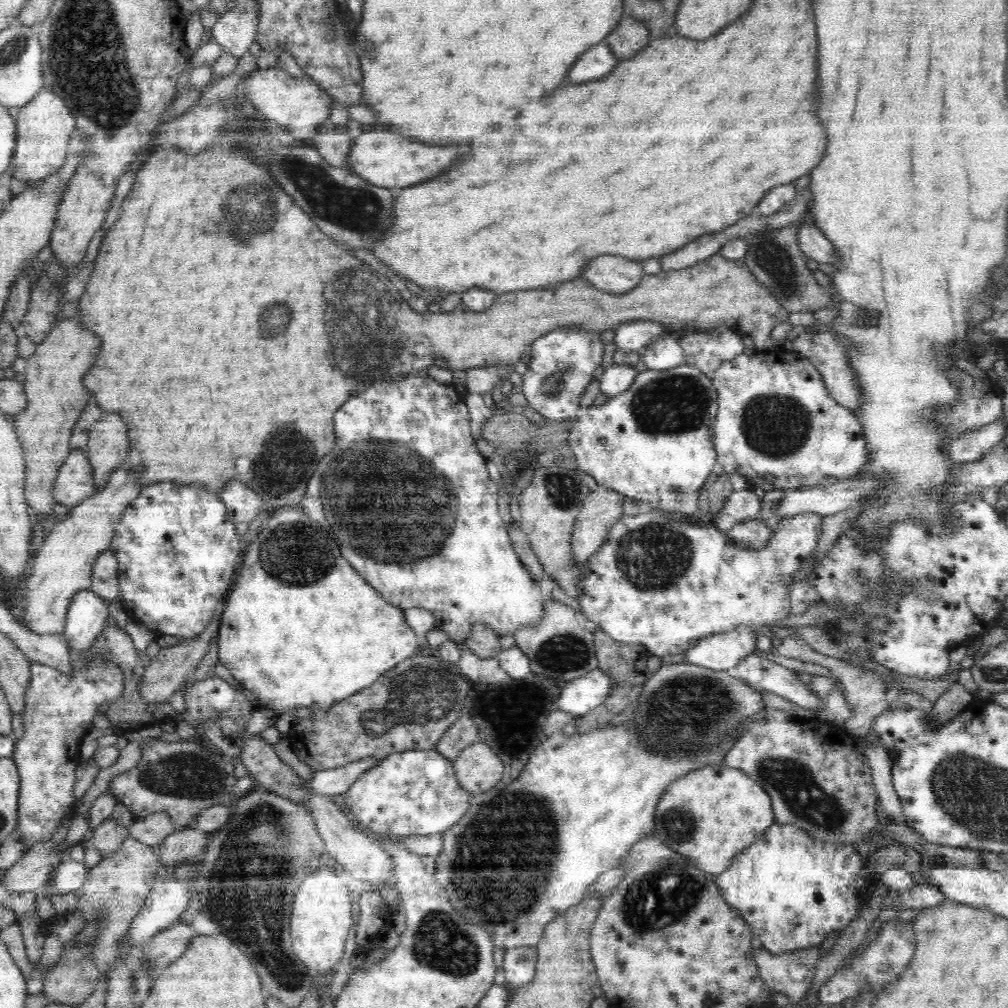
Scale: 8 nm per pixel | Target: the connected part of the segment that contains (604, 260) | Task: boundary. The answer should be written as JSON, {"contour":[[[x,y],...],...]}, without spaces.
{"contour":[[[598,256],[588,266],[582,268],[581,278],[586,279],[592,286],[608,294],[624,294],[640,284],[644,276],[642,263],[628,260],[624,256]]]}

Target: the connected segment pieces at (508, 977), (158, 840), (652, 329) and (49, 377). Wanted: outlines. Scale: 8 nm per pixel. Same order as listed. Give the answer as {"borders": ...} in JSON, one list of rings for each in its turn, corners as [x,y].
{"borders":[[[[536,946],[506,950],[501,966],[505,976],[505,985],[515,991],[522,985],[528,984],[534,978],[536,965]]],[[[154,813],[141,820],[136,820],[128,829],[129,836],[134,840],[157,848],[178,827],[172,822],[168,814]]],[[[632,320],[616,328],[613,341],[617,350],[632,352],[632,350],[642,350],[654,339],[660,338],[669,331],[655,320]]],[[[76,316],[65,321],[56,321],[46,338],[38,344],[36,352],[26,359],[26,382],[23,387],[27,398],[27,407],[12,417],[18,440],[20,441],[25,458],[25,497],[29,506],[30,514],[36,516],[36,520],[46,522],[46,516],[53,512],[55,500],[53,488],[60,466],[70,454],[72,448],[69,440],[72,436],[76,421],[90,400],[88,390],[82,384],[82,376],[90,370],[100,350],[100,340],[92,334],[84,332]]]]}

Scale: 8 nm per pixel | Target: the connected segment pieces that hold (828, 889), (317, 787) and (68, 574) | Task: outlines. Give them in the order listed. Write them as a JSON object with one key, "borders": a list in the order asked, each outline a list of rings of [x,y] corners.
{"borders":[[[[775,822],[756,839],[756,844],[731,860],[728,870],[715,875],[715,881],[724,900],[743,917],[755,938],[762,942],[762,948],[777,955],[802,951],[822,944],[833,930],[838,938],[843,928],[859,915],[870,887],[880,881],[880,876],[867,874],[867,858],[861,859],[858,854],[857,848],[816,840],[802,828]]],[[[366,756],[339,768],[315,771],[310,780],[304,780],[305,789],[329,797],[343,794],[364,772],[379,762],[380,758]]],[[[126,464],[118,466],[110,475],[108,484],[104,488],[94,492],[92,496],[82,500],[80,504],[69,508],[67,517],[57,519],[54,526],[51,528],[49,535],[44,537],[43,545],[36,552],[30,564],[29,574],[24,582],[22,588],[22,601],[20,606],[15,608],[15,612],[20,620],[28,630],[36,634],[62,634],[67,613],[72,603],[72,596],[83,591],[91,590],[91,578],[93,576],[93,566],[96,558],[109,548],[109,544],[113,539],[116,525],[120,522],[122,515],[128,505],[134,500],[142,490],[141,484],[137,482],[139,479],[139,472],[131,470]]]]}

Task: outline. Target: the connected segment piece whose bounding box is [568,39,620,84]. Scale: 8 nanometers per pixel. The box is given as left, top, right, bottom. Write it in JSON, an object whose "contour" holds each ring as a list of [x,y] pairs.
{"contour":[[[604,39],[598,44],[592,45],[572,66],[568,72],[568,80],[574,84],[590,82],[590,80],[603,79],[616,68],[620,59],[612,53],[608,41]]]}

